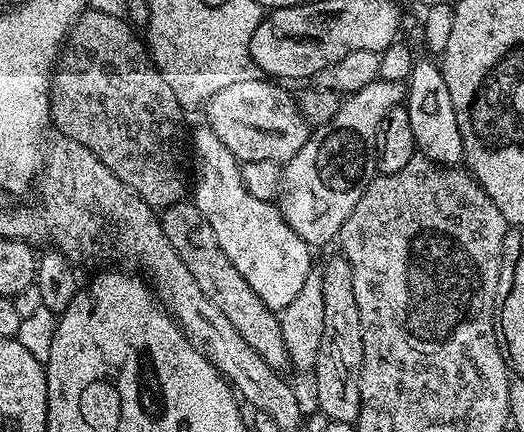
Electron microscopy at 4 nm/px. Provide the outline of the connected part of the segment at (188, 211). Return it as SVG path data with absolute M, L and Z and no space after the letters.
M185 201L176 203L172 207L165 207L159 212L158 218L166 241L170 241L170 245L174 245L174 253L182 257L182 265L190 269L198 289L202 289L202 294L213 305L222 309L230 325L234 325L234 329L242 333L242 341L246 341L246 345L250 345L250 349L254 349L254 353L258 353L258 357L262 357L266 365L275 369L287 368L288 354L286 344L282 342L282 329L277 312L270 310L262 301L262 297L258 297L258 293L250 289L246 277L242 277L242 273L238 273L238 269L230 265L230 257L222 253L222 245L218 245L218 237L214 237L214 229L206 226L195 202Z

